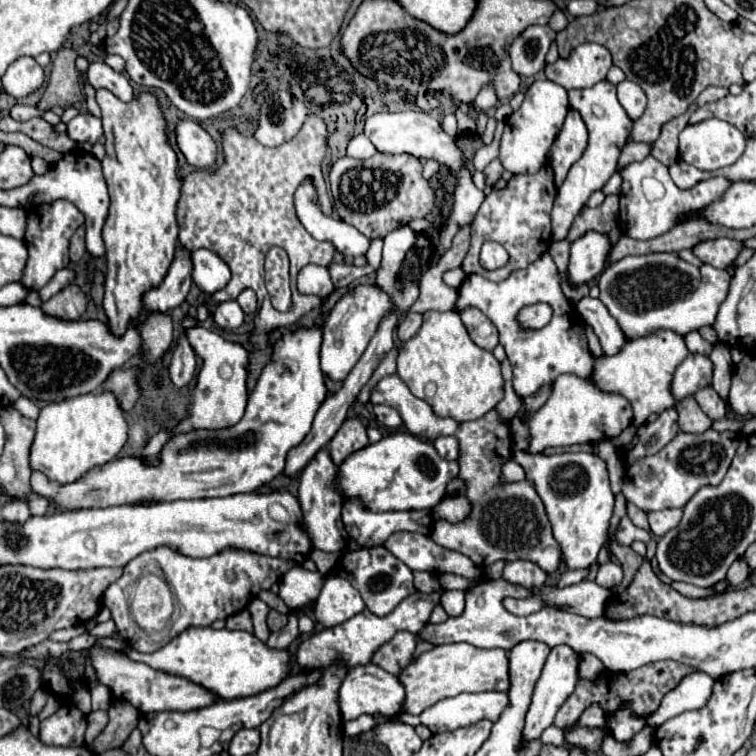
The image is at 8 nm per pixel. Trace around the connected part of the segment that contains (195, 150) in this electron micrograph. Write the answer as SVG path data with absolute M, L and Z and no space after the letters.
M190 119L180 121L176 125L176 133L178 133L178 147L190 165L198 169L208 169L216 163L218 147L214 139L202 129L200 123Z

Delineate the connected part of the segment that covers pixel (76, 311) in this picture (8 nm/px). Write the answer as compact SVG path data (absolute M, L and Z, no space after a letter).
M68 285L58 295L42 303L42 311L60 319L80 319L88 307L88 297L78 285Z

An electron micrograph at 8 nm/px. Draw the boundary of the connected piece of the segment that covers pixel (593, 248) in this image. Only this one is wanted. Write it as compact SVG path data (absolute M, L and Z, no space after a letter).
M588 231L580 239L588 241L588 245L580 245L580 243L572 245L572 259L570 259L570 267L568 267L568 277L570 277L570 283L574 283L574 285L588 283L596 275L600 275L600 271L606 267L606 255L610 251L608 235Z

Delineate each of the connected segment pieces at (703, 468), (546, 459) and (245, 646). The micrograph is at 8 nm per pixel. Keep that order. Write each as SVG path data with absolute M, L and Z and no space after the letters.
M708 429L698 435L680 431L662 451L632 463L632 467L626 471L622 493L626 501L634 503L644 513L668 507L684 507L700 487L718 485L724 479L736 449L738 433L732 431L718 433Z
M514 451L512 459L526 469L526 479L534 483L544 501L554 537L562 547L568 569L590 567L602 545L606 543L608 525L614 509L614 495L610 491L608 469L604 459L594 453L560 453L560 455L530 455Z
M190 627L174 637L168 645L154 653L138 653L124 649L132 661L144 661L152 669L162 669L172 675L182 675L216 695L220 699L240 699L258 695L270 687L276 687L290 673L290 651L270 649L258 637L246 631L228 631L212 627Z

